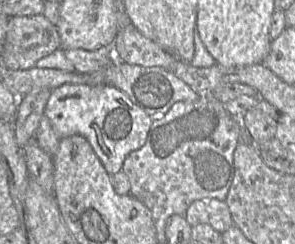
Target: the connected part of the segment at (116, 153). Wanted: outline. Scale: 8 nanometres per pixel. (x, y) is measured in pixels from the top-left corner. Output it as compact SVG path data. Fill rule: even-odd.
M64 84L59 86L52 90L44 115L61 138L76 134L85 137L111 176L122 171L125 158L145 144L153 121L153 118L134 104L123 91L112 85Z

